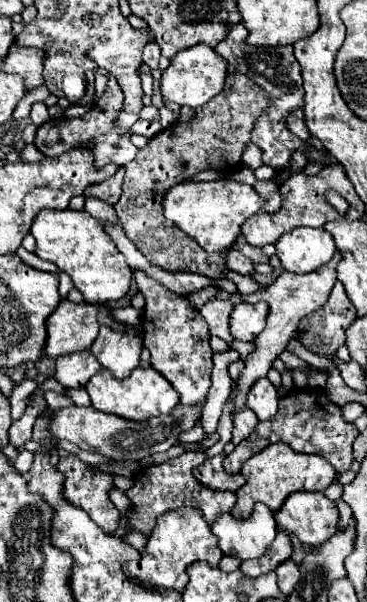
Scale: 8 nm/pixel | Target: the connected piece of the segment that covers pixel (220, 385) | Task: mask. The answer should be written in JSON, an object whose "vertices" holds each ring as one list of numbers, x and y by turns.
{"vertices":[[229,349,227,353,215,353,213,355,213,373,211,373,211,389,207,393,207,399,203,403,203,409,201,409,201,421,203,421,203,429,207,429,207,433,215,433,215,427,217,427,217,421,221,417,221,411,223,411,223,405,229,397,229,391,231,391,231,379,229,379,229,373,227,373,227,367,231,361,237,361,239,359,239,353]]}

